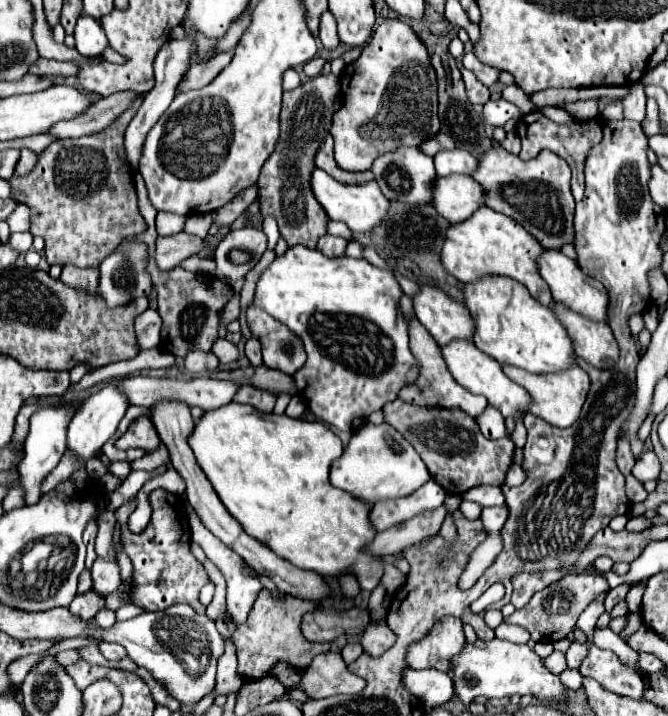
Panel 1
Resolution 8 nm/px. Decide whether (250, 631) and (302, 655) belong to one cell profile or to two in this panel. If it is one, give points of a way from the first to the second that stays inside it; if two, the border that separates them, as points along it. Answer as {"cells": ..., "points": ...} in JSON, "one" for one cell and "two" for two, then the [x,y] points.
{"cells":"one","points":[[275,645]]}

